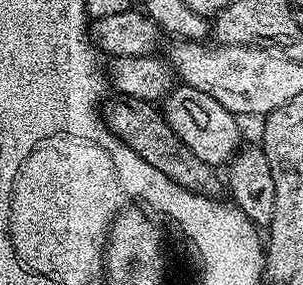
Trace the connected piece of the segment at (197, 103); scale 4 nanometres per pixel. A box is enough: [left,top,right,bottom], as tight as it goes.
[162,84,241,167]

